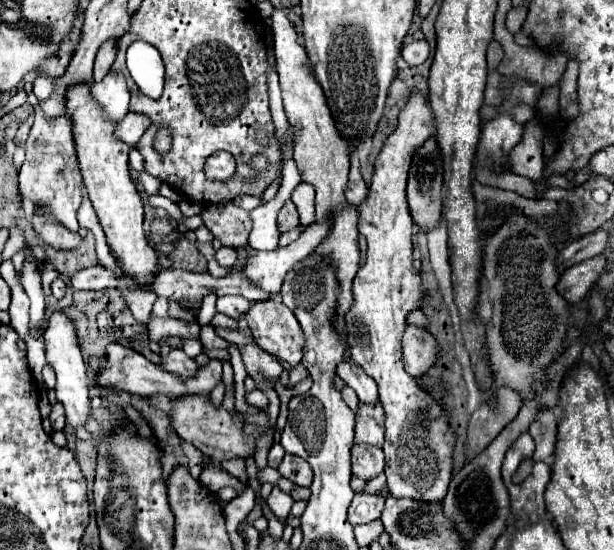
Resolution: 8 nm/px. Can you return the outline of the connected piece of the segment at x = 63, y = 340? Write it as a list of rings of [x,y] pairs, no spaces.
[[[61,310],[53,312],[49,316],[49,322],[47,322],[47,328],[45,328],[45,334],[43,334],[43,342],[45,342],[47,364],[53,368],[55,376],[57,376],[55,392],[57,392],[57,400],[65,406],[67,424],[73,426],[73,428],[79,428],[91,416],[91,400],[89,400],[89,380],[87,380],[85,364],[83,364],[83,358],[81,358],[75,326],[73,326],[71,318],[67,318],[67,314],[63,314]]]

